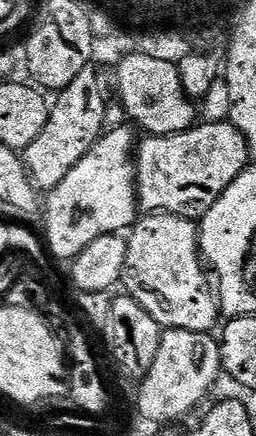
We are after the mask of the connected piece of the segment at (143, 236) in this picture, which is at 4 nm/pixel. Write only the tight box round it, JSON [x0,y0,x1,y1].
[122,213,220,333]

